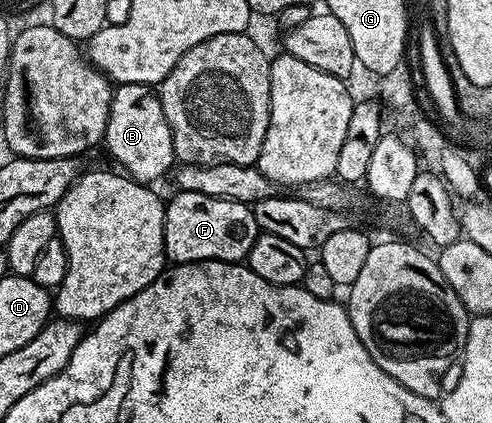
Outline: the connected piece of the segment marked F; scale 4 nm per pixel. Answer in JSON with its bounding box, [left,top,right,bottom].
[164,191,260,262]

